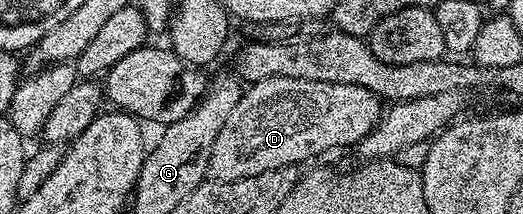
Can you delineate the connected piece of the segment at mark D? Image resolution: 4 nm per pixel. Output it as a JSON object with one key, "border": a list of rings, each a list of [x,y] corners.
{"border":[[[297,81],[290,86],[288,93],[279,93],[262,105],[255,93],[244,92],[233,107],[229,119],[225,119],[225,127],[221,127],[221,135],[213,143],[213,151],[209,155],[207,177],[213,181],[235,181],[238,177],[261,175],[270,169],[286,165],[302,166],[310,157],[319,157],[330,149],[343,149],[346,145],[358,146],[360,141],[375,129],[376,120],[383,116],[385,109],[381,98],[365,86],[349,83]]]}

